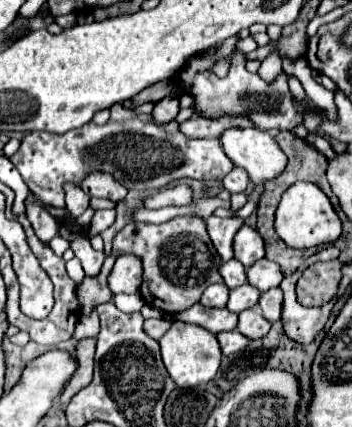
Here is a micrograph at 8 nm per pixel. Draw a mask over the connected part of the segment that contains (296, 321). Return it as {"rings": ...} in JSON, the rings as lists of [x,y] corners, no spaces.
{"rings":[[[301,269],[287,275],[281,283],[281,289],[285,293],[281,319],[283,319],[285,333],[289,337],[293,337],[293,341],[307,345],[309,341],[313,341],[317,337],[317,333],[327,323],[331,307],[335,301],[329,301],[323,307],[303,307],[295,297],[295,283],[299,277],[301,277]]]}

